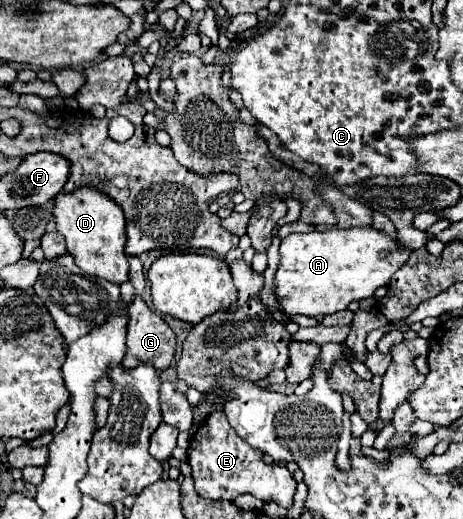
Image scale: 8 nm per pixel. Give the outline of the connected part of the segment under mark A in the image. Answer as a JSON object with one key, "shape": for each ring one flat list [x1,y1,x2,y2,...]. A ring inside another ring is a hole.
{"shape":[[332,227,328,231,292,233,286,239,282,239,280,245,280,265,274,279,278,303,286,313,306,317,324,317,336,311,344,311,352,301,372,297,376,289,386,287,392,275,406,263,408,253,410,249,398,245,396,239,388,237,384,231,378,231,374,227,352,227,352,229]]}

